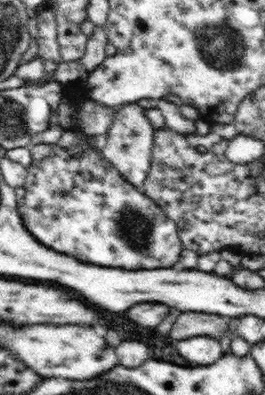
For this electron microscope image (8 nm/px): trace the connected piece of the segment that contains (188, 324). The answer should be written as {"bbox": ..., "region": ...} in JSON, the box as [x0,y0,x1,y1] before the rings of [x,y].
{"bbox":[169,312,230,340],"region":[[[183,312],[169,330],[169,338],[187,340],[191,336],[208,336],[219,340],[225,333],[230,333],[229,323],[230,317],[219,314]]]}

